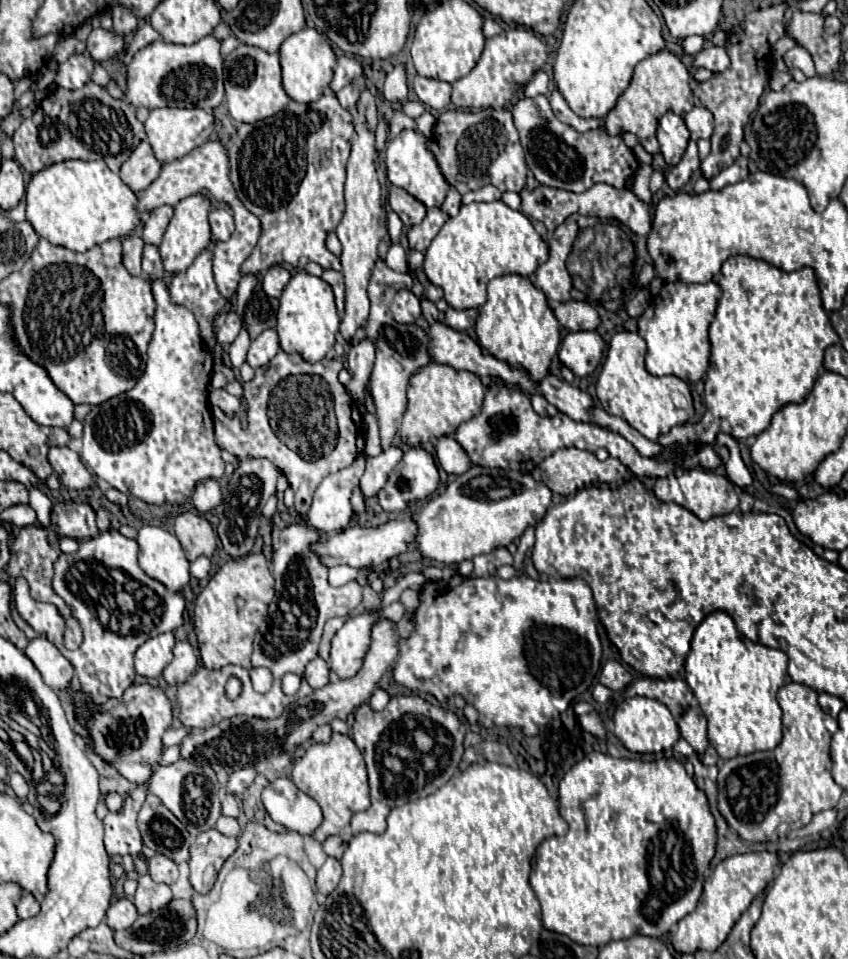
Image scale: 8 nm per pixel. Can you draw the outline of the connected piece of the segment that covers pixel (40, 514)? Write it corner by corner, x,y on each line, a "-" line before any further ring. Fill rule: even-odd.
31,488
31,490
29,490
29,506
37,512
37,520
39,520
43,526
49,526
51,500
49,500
39,488

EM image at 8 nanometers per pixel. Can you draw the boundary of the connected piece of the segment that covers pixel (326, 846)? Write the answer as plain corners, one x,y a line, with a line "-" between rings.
339,836
327,838
327,840
323,842
323,852
325,852
327,856
333,856
333,858
341,860
341,858
343,858
343,852
345,852
345,840
341,840

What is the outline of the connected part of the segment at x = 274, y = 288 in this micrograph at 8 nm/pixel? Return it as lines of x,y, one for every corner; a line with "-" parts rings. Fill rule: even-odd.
271,266
263,274
263,290
265,290
265,294
269,294
273,298
279,298
281,292
283,292
283,288
287,286
289,278
291,278
291,274
289,274
287,268
283,268
283,266

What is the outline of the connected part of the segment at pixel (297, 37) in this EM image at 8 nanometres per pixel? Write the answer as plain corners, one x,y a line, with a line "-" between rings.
303,28
301,32
291,34
281,44
279,54
281,54
281,68
283,68
283,88
285,88
287,96
301,104
315,102
333,78
335,54
331,50
329,40
325,36
321,36
315,28

